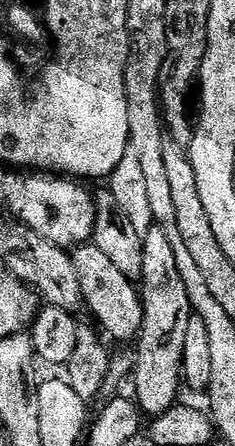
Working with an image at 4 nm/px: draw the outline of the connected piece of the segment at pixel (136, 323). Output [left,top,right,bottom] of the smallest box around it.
[71,244,144,343]

